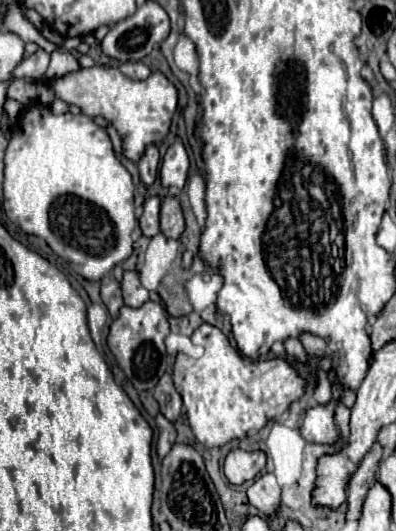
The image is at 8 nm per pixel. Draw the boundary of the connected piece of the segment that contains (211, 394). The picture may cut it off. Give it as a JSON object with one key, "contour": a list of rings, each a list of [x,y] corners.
{"contour":[[[201,324],[193,336],[191,342],[195,346],[203,348],[203,356],[199,358],[191,358],[187,354],[177,354],[175,366],[173,366],[173,382],[177,392],[183,398],[183,406],[185,406],[185,416],[187,422],[195,434],[195,438],[205,446],[205,448],[221,448],[227,442],[235,440],[235,438],[243,438],[249,430],[261,430],[267,422],[281,418],[289,404],[297,398],[303,396],[305,390],[305,382],[303,378],[295,372],[295,368],[285,362],[283,358],[277,360],[257,360],[257,362],[247,362],[239,356],[239,352],[229,344],[227,336],[211,326],[211,324]]]}

